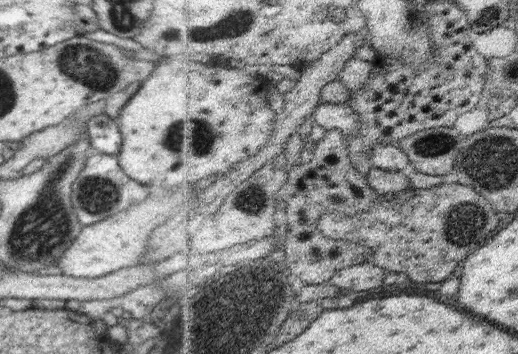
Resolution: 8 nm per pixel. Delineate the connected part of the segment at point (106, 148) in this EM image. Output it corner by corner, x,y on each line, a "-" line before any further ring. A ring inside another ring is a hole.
97,114
86,123
86,129
93,152
107,155
119,153
122,146
121,132
111,117

